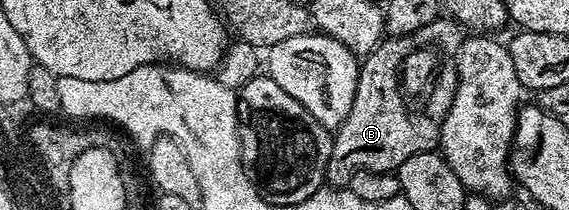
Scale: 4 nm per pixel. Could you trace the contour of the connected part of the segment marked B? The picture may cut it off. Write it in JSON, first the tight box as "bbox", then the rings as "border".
{"bbox":[326,19,465,187],"border":[[[440,19],[429,23],[429,27],[421,27],[421,31],[413,31],[413,35],[405,35],[404,37],[387,37],[379,42],[378,47],[366,57],[362,58],[359,66],[359,79],[357,83],[357,91],[353,95],[353,107],[349,111],[349,115],[345,119],[345,123],[341,123],[338,129],[334,130],[333,140],[331,143],[331,154],[329,155],[329,163],[327,164],[326,184],[331,187],[347,187],[351,184],[351,177],[357,171],[377,171],[378,173],[395,173],[401,167],[401,163],[405,163],[405,159],[413,159],[413,155],[418,153],[430,153],[439,145],[439,130],[442,127],[450,105],[453,103],[455,92],[458,89],[458,55],[459,48],[463,45],[465,33],[462,28],[454,20]]]}

